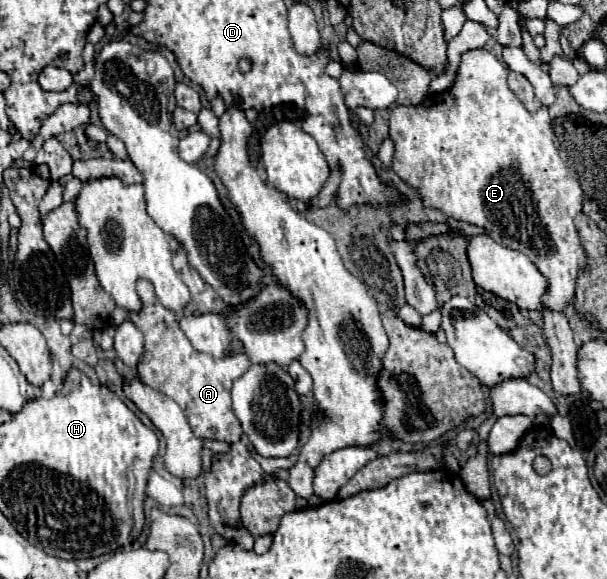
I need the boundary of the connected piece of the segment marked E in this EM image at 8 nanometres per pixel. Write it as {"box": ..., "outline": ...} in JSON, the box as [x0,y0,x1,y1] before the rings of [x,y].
{"box":[390,48,588,396],"outline":[[[476,48],[476,50],[468,50],[464,52],[464,58],[460,62],[460,70],[456,74],[456,80],[454,84],[440,92],[440,94],[430,94],[420,106],[396,106],[390,114],[390,138],[394,140],[394,146],[396,146],[396,152],[394,152],[394,160],[392,160],[392,168],[394,172],[404,180],[408,182],[412,188],[420,190],[422,194],[422,200],[424,200],[424,206],[432,206],[432,208],[438,208],[442,210],[446,216],[452,216],[456,220],[464,220],[464,222],[470,222],[474,226],[480,226],[486,230],[486,234],[506,246],[506,248],[512,248],[512,250],[518,250],[522,254],[526,254],[534,264],[536,268],[542,272],[542,276],[548,280],[548,290],[544,292],[542,296],[542,330],[546,334],[546,340],[550,344],[550,350],[552,350],[552,386],[556,390],[556,394],[560,396],[576,396],[576,394],[586,394],[586,390],[580,386],[580,380],[578,380],[578,346],[574,344],[574,338],[572,338],[572,332],[570,332],[570,326],[568,326],[568,320],[566,320],[566,308],[572,304],[574,300],[574,290],[576,290],[576,280],[578,280],[578,274],[584,272],[588,268],[588,260],[586,260],[586,252],[584,252],[584,246],[580,242],[580,236],[578,236],[578,230],[574,226],[574,216],[578,212],[582,212],[582,204],[584,204],[584,192],[578,184],[578,180],[568,172],[564,160],[560,158],[558,154],[558,148],[554,144],[554,132],[550,128],[551,119],[549,116],[548,108],[542,106],[538,112],[528,112],[524,108],[524,104],[512,94],[512,90],[508,88],[508,82],[506,82],[506,76],[508,76],[508,68],[494,56],[490,54],[488,50],[484,48]]]}

